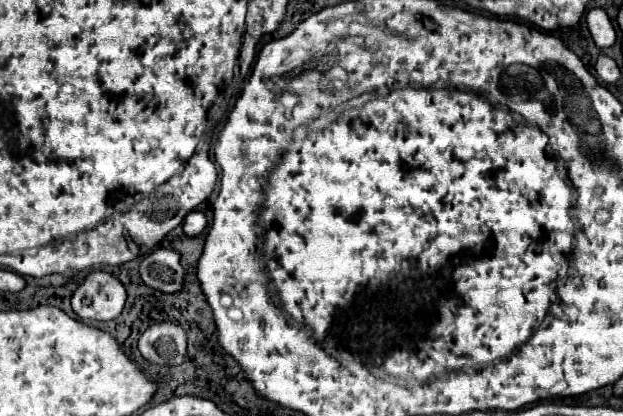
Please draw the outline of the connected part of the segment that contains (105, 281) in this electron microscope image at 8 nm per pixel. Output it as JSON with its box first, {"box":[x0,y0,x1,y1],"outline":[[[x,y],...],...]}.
{"box":[72,270,126,320],"outline":[[[94,270],[72,294],[72,308],[84,320],[112,320],[126,302],[122,282],[104,270]]]}

